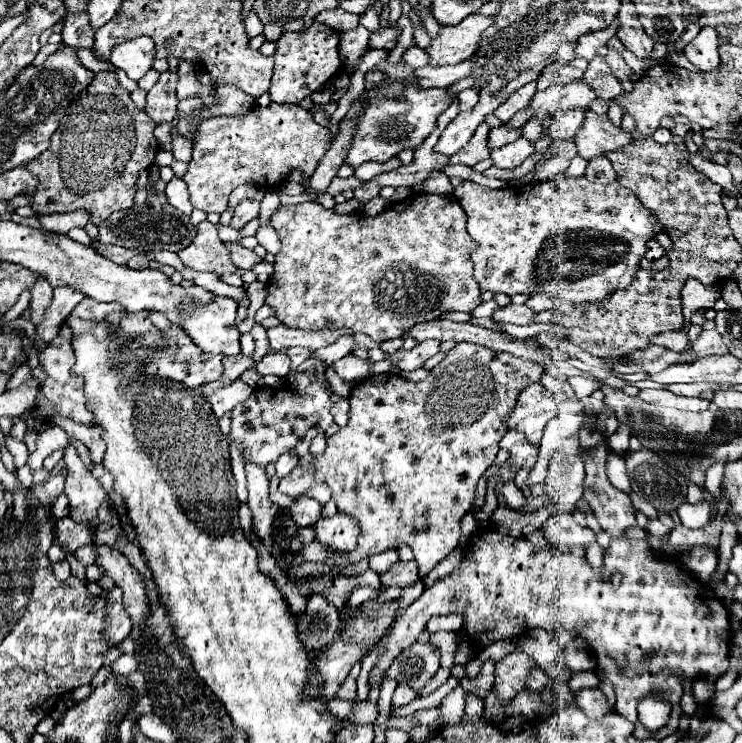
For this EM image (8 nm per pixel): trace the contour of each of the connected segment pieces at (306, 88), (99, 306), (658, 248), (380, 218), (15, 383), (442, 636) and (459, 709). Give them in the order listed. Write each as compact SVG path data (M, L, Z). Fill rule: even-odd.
M312 23L304 31L282 33L282 37L276 41L276 53L274 53L276 63L274 63L272 85L268 89L272 101L298 105L304 97L322 89L340 71L338 41L340 41L340 33L320 23Z
M86 297L82 303L76 305L76 309L72 311L72 315L80 317L80 319L90 319L90 321L102 321L112 311L120 311L118 303L98 303L98 301Z
M650 239L648 243L646 243L646 259L650 259L650 261L656 261L656 259L660 259L664 255L664 249L662 249L662 245L656 241L656 239Z
M416 193L416 195L406 197L400 203L390 203L376 217L370 217L370 215L364 215L364 213L338 215L334 209L324 209L320 203L314 203L314 201L306 201L306 203L298 203L298 205L284 205L272 215L272 227L276 229L278 237L282 241L282 249L276 255L276 261L274 261L274 275L268 283L266 303L274 309L276 317L286 327L302 329L302 331L348 327L354 333L370 335L374 341L386 341L386 339L402 337L408 327L412 327L416 323L424 323L424 321L436 321L436 319L440 319L440 315L444 315L448 311L466 311L468 313L476 305L480 305L480 287L478 287L476 279L472 277L474 269L472 269L470 253L474 251L474 243L472 243L470 235L466 233L466 219L468 217L464 215L464 209L460 207L460 203L452 195L440 197L440 195L430 195L430 193Z
M24 363L24 365L20 365L20 367L14 371L14 375L10 377L10 383L8 383L6 387L8 387L8 391L10 391L10 389L16 389L16 387L20 387L22 383L26 383L28 379L32 379L32 371L30 371L28 363Z
M432 633L430 641L438 647L442 655L442 667L450 669L454 665L454 653L456 653L456 635L454 633Z
M456 687L440 705L440 721L442 725L446 723L458 723L458 719L464 713L464 689Z

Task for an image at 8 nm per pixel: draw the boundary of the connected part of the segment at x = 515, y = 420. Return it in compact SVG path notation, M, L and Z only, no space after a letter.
M528 385L520 395L518 401L508 417L508 427L522 431L532 445L540 445L540 431L544 431L546 425L546 387L540 385Z

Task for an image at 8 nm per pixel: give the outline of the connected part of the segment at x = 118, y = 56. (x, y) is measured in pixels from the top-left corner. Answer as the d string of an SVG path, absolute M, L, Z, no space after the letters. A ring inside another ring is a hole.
M136 37L128 43L118 43L112 49L110 63L116 69L122 69L130 79L138 81L146 75L154 61L154 43L148 37Z

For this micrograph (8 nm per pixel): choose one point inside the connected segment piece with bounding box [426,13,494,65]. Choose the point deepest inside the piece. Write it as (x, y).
(454, 44)

